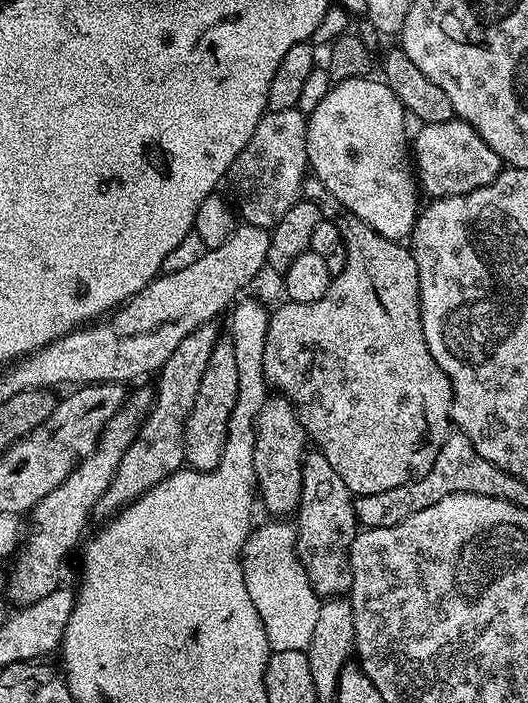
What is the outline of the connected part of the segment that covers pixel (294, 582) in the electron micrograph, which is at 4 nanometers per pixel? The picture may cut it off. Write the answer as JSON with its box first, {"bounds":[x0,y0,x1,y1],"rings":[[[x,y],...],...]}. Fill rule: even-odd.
{"bounds":[242,518,322,652],"rings":[[[276,518],[272,524],[253,527],[244,543],[242,563],[246,591],[250,594],[250,602],[254,602],[254,610],[258,610],[258,618],[262,618],[262,626],[266,630],[268,646],[272,652],[282,650],[298,650],[303,652],[310,646],[310,638],[314,638],[314,626],[318,623],[318,610],[322,603],[321,597],[310,586],[310,578],[302,566],[296,553],[296,530],[291,523]]]}

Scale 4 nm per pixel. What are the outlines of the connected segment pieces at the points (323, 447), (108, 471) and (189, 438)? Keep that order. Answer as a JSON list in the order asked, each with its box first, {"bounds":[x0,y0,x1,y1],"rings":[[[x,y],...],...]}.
[{"bounds":[262,175,452,497],"rings":[[[305,175],[303,182],[303,199],[314,202],[318,206],[323,219],[334,222],[340,231],[340,243],[346,246],[346,270],[342,274],[332,277],[332,284],[326,290],[318,302],[306,302],[305,304],[293,304],[284,302],[277,312],[273,311],[268,318],[268,329],[266,330],[266,354],[262,354],[262,366],[264,367],[264,378],[269,389],[275,390],[279,395],[286,397],[296,409],[296,416],[300,425],[304,428],[305,437],[314,443],[315,451],[321,452],[334,466],[335,472],[342,477],[342,482],[351,490],[353,497],[365,496],[366,494],[382,494],[382,490],[394,490],[394,486],[402,486],[411,480],[417,480],[419,476],[425,476],[434,466],[434,458],[442,450],[442,442],[446,442],[452,422],[452,387],[450,378],[434,362],[430,354],[430,346],[426,346],[426,334],[422,330],[422,318],[420,317],[420,287],[418,286],[418,266],[412,257],[411,247],[405,246],[399,240],[391,240],[378,230],[374,230],[358,214],[346,210],[330,190],[326,190],[324,183],[317,176]]]},{"bounds":[6,387,153,606],"rings":[[[151,387],[136,388],[133,392],[131,389],[124,405],[116,411],[114,418],[110,418],[110,422],[106,422],[89,456],[78,461],[76,468],[66,478],[66,482],[62,482],[62,486],[50,490],[50,494],[46,494],[32,507],[30,513],[32,525],[29,528],[27,525],[22,550],[15,553],[6,579],[8,596],[16,606],[38,602],[38,598],[46,598],[46,594],[61,587],[60,571],[63,570],[68,555],[75,550],[76,543],[78,543],[77,548],[81,543],[85,535],[84,527],[87,526],[88,519],[93,519],[98,498],[106,494],[106,486],[110,486],[114,474],[118,474],[118,462],[122,462],[122,454],[126,454],[126,446],[134,442],[136,432],[152,406],[153,395]]]},{"bounds":[184,338,238,472],"rings":[[[224,338],[216,343],[210,354],[210,362],[206,362],[206,374],[202,374],[202,386],[198,386],[198,398],[194,398],[194,406],[190,410],[188,421],[184,427],[184,458],[189,469],[210,472],[220,465],[220,459],[224,453],[224,443],[227,442],[230,435],[228,423],[236,405],[237,394],[238,369],[234,362],[234,346],[231,339]]]}]

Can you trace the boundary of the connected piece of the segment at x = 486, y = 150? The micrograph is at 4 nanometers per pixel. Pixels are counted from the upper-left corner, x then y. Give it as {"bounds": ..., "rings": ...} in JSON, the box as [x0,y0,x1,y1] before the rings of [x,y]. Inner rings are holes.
{"bounds":[414,118,502,198],"rings":[[[453,118],[446,122],[434,122],[425,124],[419,133],[414,136],[414,172],[418,177],[421,189],[429,192],[429,197],[439,198],[441,196],[464,196],[470,190],[476,190],[494,182],[502,171],[502,161],[490,146],[471,128],[465,120]]]}

